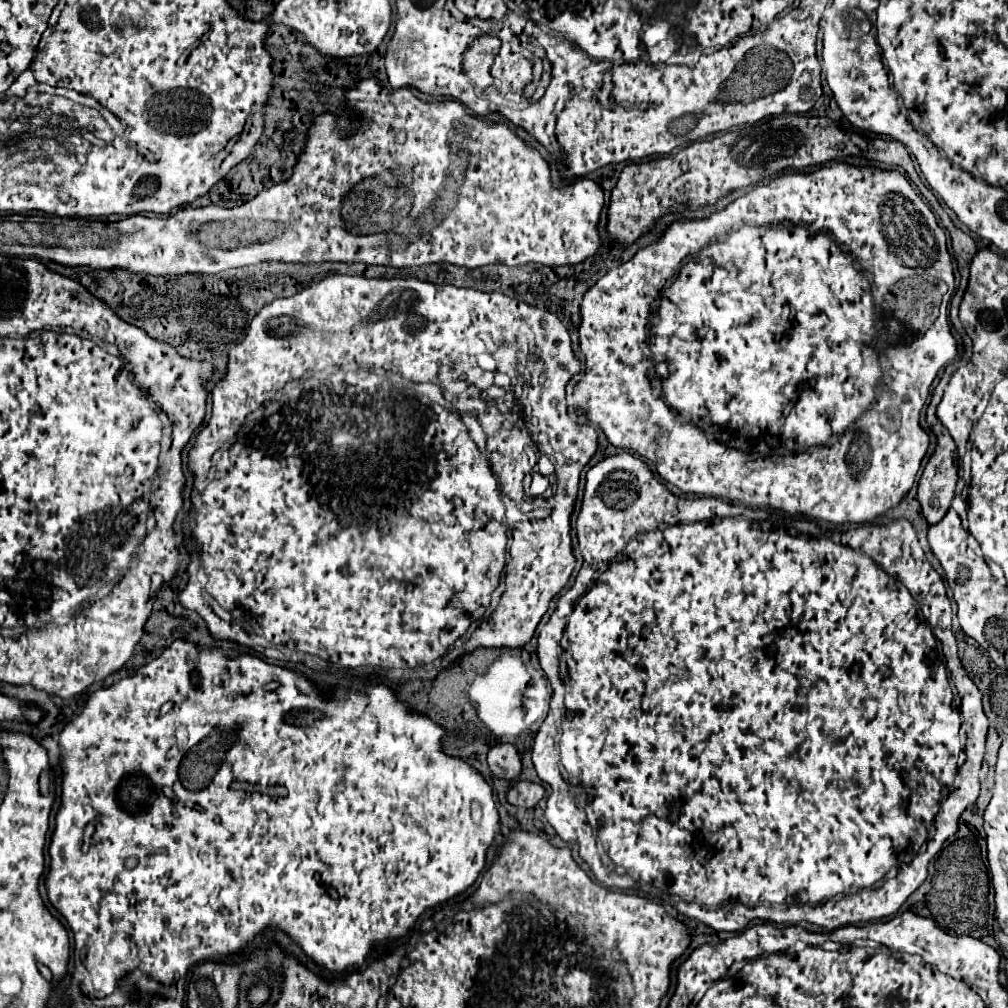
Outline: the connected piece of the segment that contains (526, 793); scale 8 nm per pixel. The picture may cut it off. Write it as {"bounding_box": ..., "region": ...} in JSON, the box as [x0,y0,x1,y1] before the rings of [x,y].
{"bounding_box":[507,781,545,807],"region":[[[515,781],[509,791],[507,791],[507,803],[515,805],[515,807],[535,807],[545,795],[545,789],[537,783],[529,783],[529,781]]]}

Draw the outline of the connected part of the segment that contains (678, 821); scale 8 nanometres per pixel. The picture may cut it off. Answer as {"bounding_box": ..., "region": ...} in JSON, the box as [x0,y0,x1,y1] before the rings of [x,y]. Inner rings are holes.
{"bounding_box":[531,453,989,931],"region":[[[619,453],[619,455],[611,455],[611,456],[609,456],[609,457],[607,457],[607,459],[603,459],[603,461],[601,461],[601,463],[597,463],[597,465],[593,465],[593,467],[591,467],[591,469],[589,469],[589,471],[587,471],[587,485],[585,485],[585,499],[583,499],[583,507],[581,507],[581,511],[579,511],[579,517],[577,517],[577,539],[579,539],[579,547],[581,547],[581,555],[583,555],[583,567],[581,567],[581,571],[579,571],[579,575],[577,575],[577,579],[575,579],[575,583],[573,583],[573,587],[571,587],[571,589],[569,589],[569,591],[567,591],[567,593],[563,593],[563,595],[561,595],[561,597],[559,597],[559,603],[557,603],[557,609],[555,609],[555,611],[553,611],[553,615],[551,615],[551,619],[549,619],[549,623],[547,623],[547,625],[545,625],[545,627],[543,627],[543,629],[541,629],[541,633],[539,633],[539,639],[537,639],[537,643],[539,643],[539,645],[537,645],[537,657],[539,657],[539,663],[541,663],[541,669],[543,669],[543,671],[545,671],[545,675],[547,675],[547,679],[549,679],[549,683],[551,683],[551,689],[553,689],[553,697],[551,697],[551,703],[549,703],[549,715],[547,715],[547,717],[545,717],[545,721],[543,721],[543,723],[541,723],[541,727],[539,727],[539,731],[537,731],[537,735],[535,735],[535,741],[533,741],[533,749],[531,749],[531,759],[533,759],[533,765],[535,765],[535,771],[537,771],[537,775],[539,775],[539,779],[541,779],[541,781],[543,781],[543,783],[547,783],[547,785],[549,785],[549,787],[551,787],[551,795],[549,795],[549,797],[547,797],[547,809],[545,809],[545,817],[547,817],[547,821],[549,821],[549,823],[551,823],[551,827],[553,827],[553,829],[555,829],[555,831],[557,831],[557,835],[559,835],[559,837],[561,837],[561,839],[563,839],[563,841],[577,841],[577,843],[579,843],[579,855],[581,855],[581,859],[583,859],[583,861],[585,861],[585,863],[587,863],[587,865],[589,865],[589,867],[591,867],[591,871],[593,871],[593,875],[595,875],[595,877],[597,877],[597,879],[599,879],[599,881],[601,881],[601,883],[605,883],[605,885],[607,885],[607,887],[611,887],[611,889],[613,889],[613,888],[617,888],[617,889],[618,889],[618,888],[619,888],[619,889],[622,889],[622,890],[630,890],[630,889],[634,889],[634,887],[635,887],[635,882],[636,882],[636,881],[645,881],[645,883],[653,883],[653,885],[655,885],[655,887],[657,887],[657,889],[661,889],[661,891],[667,891],[667,893],[669,893],[669,895],[677,895],[677,897],[681,897],[681,899],[683,899],[683,901],[677,901],[677,903],[673,903],[673,907],[675,907],[675,909],[677,909],[677,911],[679,911],[679,913],[683,913],[683,915],[687,915],[687,917],[693,917],[693,919],[699,919],[699,921],[703,921],[703,923],[705,923],[705,925],[709,925],[709,927],[713,927],[713,929],[715,929],[715,931],[743,931],[743,929],[745,929],[745,927],[747,927],[747,925],[749,925],[749,923],[751,923],[751,921],[753,921],[753,919],[765,919],[765,921],[773,921],[773,923],[801,923],[801,921],[807,921],[807,923],[813,923],[813,925],[817,925],[817,927],[823,927],[823,929],[827,929],[827,931],[833,931],[833,929],[839,929],[839,927],[845,927],[845,925],[855,925],[855,923],[869,923],[869,921],[877,921],[877,919],[883,919],[883,917],[889,917],[889,915],[893,915],[893,913],[897,913],[897,911],[899,911],[899,907],[901,907],[901,905],[903,905],[903,903],[905,903],[905,901],[907,901],[907,897],[909,897],[909,895],[911,895],[911,893],[913,893],[913,891],[915,891],[915,889],[919,889],[919,885],[921,885],[921,883],[923,883],[923,881],[925,881],[925,880],[926,880],[926,878],[927,878],[927,875],[928,875],[928,865],[929,865],[929,863],[930,863],[930,862],[931,862],[931,861],[932,861],[932,859],[934,859],[934,858],[935,858],[935,856],[937,856],[937,851],[939,851],[939,849],[941,849],[941,847],[943,847],[943,843],[945,843],[945,841],[947,841],[947,839],[949,839],[949,837],[951,837],[951,835],[955,835],[955,833],[957,833],[957,821],[959,821],[959,815],[961,815],[961,813],[963,813],[963,811],[965,811],[965,809],[967,809],[967,807],[969,807],[969,805],[973,805],[973,803],[975,803],[975,799],[977,799],[977,797],[979,797],[979,771],[981,771],[981,759],[983,759],[983,757],[984,757],[984,754],[985,754],[985,735],[987,735],[987,727],[989,727],[989,721],[987,721],[987,717],[985,717],[985,712],[984,712],[984,709],[983,709],[983,705],[981,705],[981,693],[979,693],[979,689],[977,689],[977,687],[975,687],[975,683],[973,683],[973,681],[971,681],[971,679],[969,679],[969,675],[967,675],[967,671],[965,671],[965,669],[963,669],[963,665],[961,665],[961,661],[959,661],[959,655],[957,655],[957,639],[955,639],[955,637],[953,637],[953,633],[951,633],[951,617],[953,617],[953,609],[951,609],[951,601],[949,601],[949,599],[947,599],[947,591],[945,591],[945,585],[943,585],[943,579],[941,579],[941,575],[939,575],[939,573],[937,573],[937,571],[935,571],[935,569],[933,569],[933,567],[931,567],[931,563],[929,563],[929,561],[927,561],[927,557],[925,557],[925,553],[923,553],[923,549],[921,549],[921,545],[919,545],[919,539],[917,539],[917,535],[915,535],[915,529],[913,529],[913,527],[911,527],[911,523],[909,523],[909,521],[907,521],[907,519],[899,519],[899,521],[893,521],[893,523],[883,523],[883,525],[875,525],[875,523],[871,523],[871,525],[861,525],[861,526],[858,526],[858,527],[857,527],[857,529],[851,529],[851,530],[849,530],[849,531],[845,531],[845,532],[841,532],[841,533],[838,533],[838,534],[836,534],[836,532],[834,532],[834,533],[833,533],[833,537],[834,537],[834,539],[835,539],[835,540],[838,540],[838,539],[839,539],[839,540],[840,540],[840,542],[841,542],[841,543],[842,543],[842,544],[841,544],[841,543],[834,543],[834,542],[833,542],[833,541],[832,541],[832,540],[831,540],[831,539],[830,539],[830,538],[829,538],[829,537],[825,537],[825,536],[824,536],[824,537],[822,537],[822,536],[815,536],[815,535],[812,535],[812,534],[810,534],[810,533],[803,533],[803,531],[799,531],[799,529],[795,529],[795,527],[787,527],[787,529],[775,529],[775,530],[772,530],[772,531],[767,531],[767,532],[765,532],[765,530],[764,530],[764,529],[763,529],[763,527],[760,527],[760,525],[759,525],[759,524],[764,524],[764,522],[756,522],[756,523],[751,523],[751,521],[747,521],[747,519],[743,519],[743,517],[729,517],[729,515],[749,515],[749,509],[747,509],[747,507],[739,507],[739,505],[733,505],[733,503],[727,503],[727,501],[721,501],[721,499],[705,499],[705,497],[697,497],[697,499],[683,499],[683,497],[677,497],[677,495],[673,495],[673,493],[671,493],[671,491],[669,491],[669,489],[667,489],[667,487],[665,487],[665,485],[663,485],[663,483],[661,483],[661,481],[659,481],[659,479],[657,479],[657,477],[655,477],[655,475],[653,475],[653,471],[651,471],[651,469],[649,469],[649,465],[647,465],[647,463],[645,463],[645,461],[643,461],[643,459],[641,459],[641,457],[638,457],[638,456],[637,456],[637,455],[631,455],[631,453]],[[947,671],[949,671],[949,679],[951,679],[951,683],[953,683],[953,685],[955,685],[955,689],[957,689],[957,693],[959,693],[959,697],[961,697],[961,705],[960,705],[960,707],[959,707],[959,711],[955,711],[955,701],[953,701],[953,691],[951,691],[951,685],[949,685],[949,683],[947,683]],[[559,751],[561,751],[561,763],[563,763],[563,767],[565,767],[565,771],[567,771],[567,775],[565,775],[565,777],[567,777],[567,781],[569,781],[569,783],[567,783],[567,781],[565,781],[565,779],[563,779],[563,777],[561,777],[561,771],[559,771]],[[933,819],[935,819],[935,837],[933,837],[933,839],[931,839],[931,841],[929,841],[929,843],[927,843],[927,851],[925,851],[925,853],[919,853],[919,849],[921,849],[921,845],[923,845],[923,843],[925,843],[925,841],[927,841],[927,833],[929,833],[929,827],[931,827],[931,823],[933,823]],[[601,845],[602,845],[602,846],[603,846],[603,849],[605,849],[605,851],[607,851],[607,855],[609,855],[609,859],[610,859],[610,860],[611,860],[611,861],[612,861],[612,863],[613,863],[613,866],[606,866],[606,865],[604,865],[604,864],[603,864],[603,863],[601,863],[601,859],[599,859],[599,853],[597,853],[597,849],[599,849],[599,847],[600,847],[600,846],[601,846]],[[893,867],[895,867],[895,869],[897,869],[897,867],[899,867],[899,873],[897,873],[897,875],[895,875],[895,877],[893,877],[893,879],[887,879],[887,881],[885,881],[885,883],[883,883],[883,879],[885,879],[885,875],[887,875],[887,873],[889,873],[889,871],[891,871],[891,869],[893,869]]]}

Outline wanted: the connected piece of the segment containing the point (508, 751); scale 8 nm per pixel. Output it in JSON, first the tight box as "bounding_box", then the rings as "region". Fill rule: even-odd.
{"bounding_box":[487,743,521,781],"region":[[[503,743],[503,745],[495,745],[491,747],[489,755],[487,755],[487,763],[489,769],[495,777],[499,779],[507,779],[507,781],[515,781],[521,773],[521,759],[519,753],[513,745]]]}

